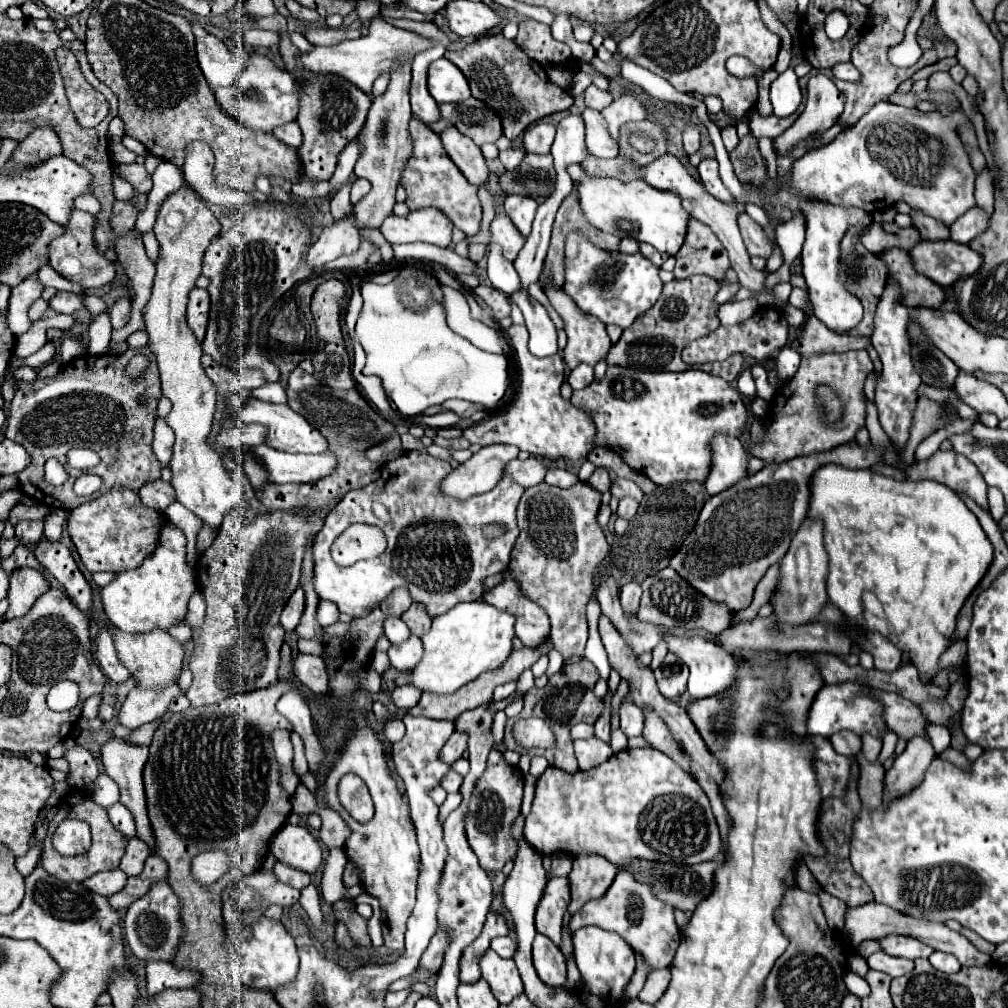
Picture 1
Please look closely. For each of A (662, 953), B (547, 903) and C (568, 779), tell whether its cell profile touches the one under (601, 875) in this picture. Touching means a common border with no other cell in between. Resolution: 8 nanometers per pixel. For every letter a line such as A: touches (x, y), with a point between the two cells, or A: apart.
A: touches (597, 897)
B: touches (570, 893)
C: touches (599, 856)

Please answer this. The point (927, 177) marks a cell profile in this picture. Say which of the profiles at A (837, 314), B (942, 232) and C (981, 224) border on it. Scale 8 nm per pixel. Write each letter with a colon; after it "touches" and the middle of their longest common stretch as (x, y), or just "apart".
A: touches (835, 204)
B: touches (931, 216)
C: touches (963, 214)

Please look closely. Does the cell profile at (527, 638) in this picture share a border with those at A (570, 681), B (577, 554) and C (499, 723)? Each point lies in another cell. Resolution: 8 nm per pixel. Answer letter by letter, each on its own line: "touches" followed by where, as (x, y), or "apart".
A: apart
B: touches (532, 600)
C: apart

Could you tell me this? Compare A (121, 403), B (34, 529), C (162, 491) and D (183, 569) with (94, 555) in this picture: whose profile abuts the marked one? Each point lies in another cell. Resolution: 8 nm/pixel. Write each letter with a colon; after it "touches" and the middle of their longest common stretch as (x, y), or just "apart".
A: touches (104, 494)
B: apart
C: touches (148, 506)
D: touches (148, 554)

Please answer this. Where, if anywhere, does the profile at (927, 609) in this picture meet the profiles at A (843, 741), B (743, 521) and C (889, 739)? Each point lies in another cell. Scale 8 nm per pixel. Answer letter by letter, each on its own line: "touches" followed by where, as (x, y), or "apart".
A: apart
B: touches (820, 466)
C: apart

